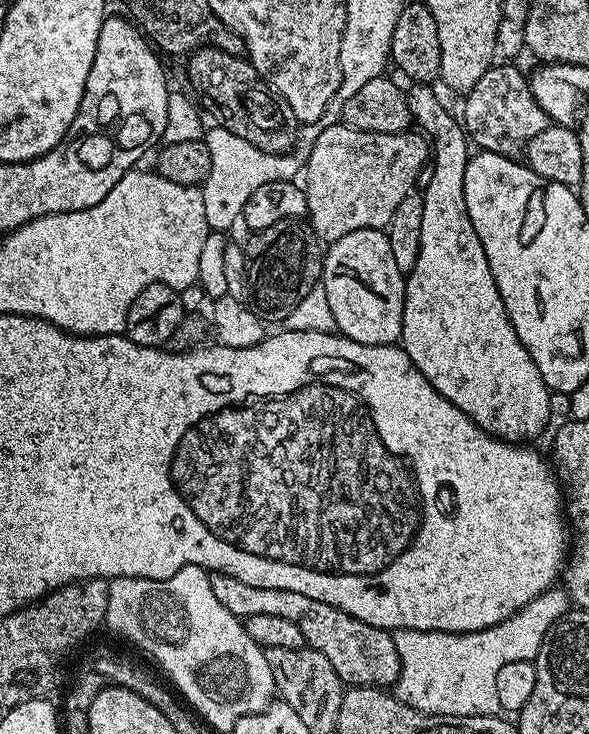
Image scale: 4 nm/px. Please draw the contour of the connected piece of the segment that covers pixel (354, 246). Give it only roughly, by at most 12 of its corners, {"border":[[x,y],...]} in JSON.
{"border":[[387,231],[327,245],[322,285],[339,335],[402,334],[405,273]]}

